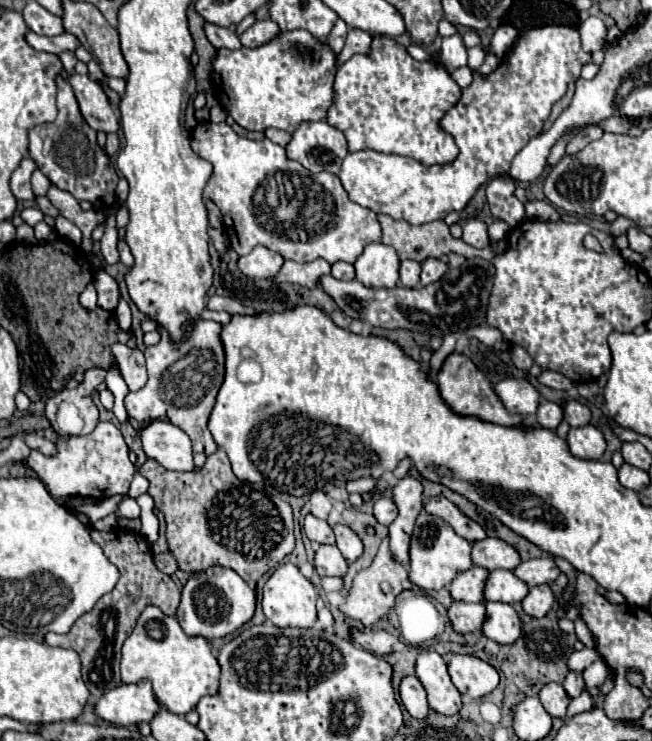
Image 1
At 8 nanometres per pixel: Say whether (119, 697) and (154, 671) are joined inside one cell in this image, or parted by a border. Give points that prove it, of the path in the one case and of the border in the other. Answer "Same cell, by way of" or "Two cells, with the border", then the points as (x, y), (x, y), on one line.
Two cells, with the border (123, 683), (133, 684), (142, 680), (150, 681), (153, 688), (154, 696), (156, 697), (156, 700), (158, 700), (159, 705), (161, 707)

